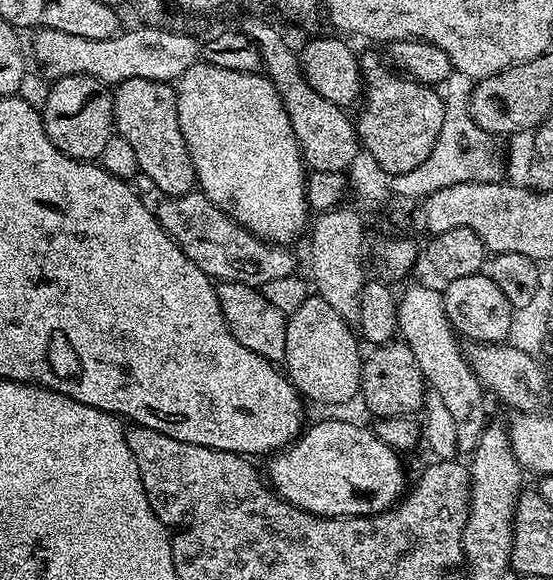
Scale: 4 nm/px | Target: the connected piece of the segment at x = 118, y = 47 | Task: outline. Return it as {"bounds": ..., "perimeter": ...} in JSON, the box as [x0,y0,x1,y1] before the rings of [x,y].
{"bounds":[35,24,201,84],"perimeter":[[[147,24],[144,30],[120,32],[109,40],[85,40],[85,36],[69,36],[69,32],[36,29],[35,58],[43,65],[48,79],[68,78],[83,74],[108,84],[125,80],[157,80],[174,83],[201,58],[201,42],[191,34],[178,34],[175,30],[158,30],[155,24]]]}

